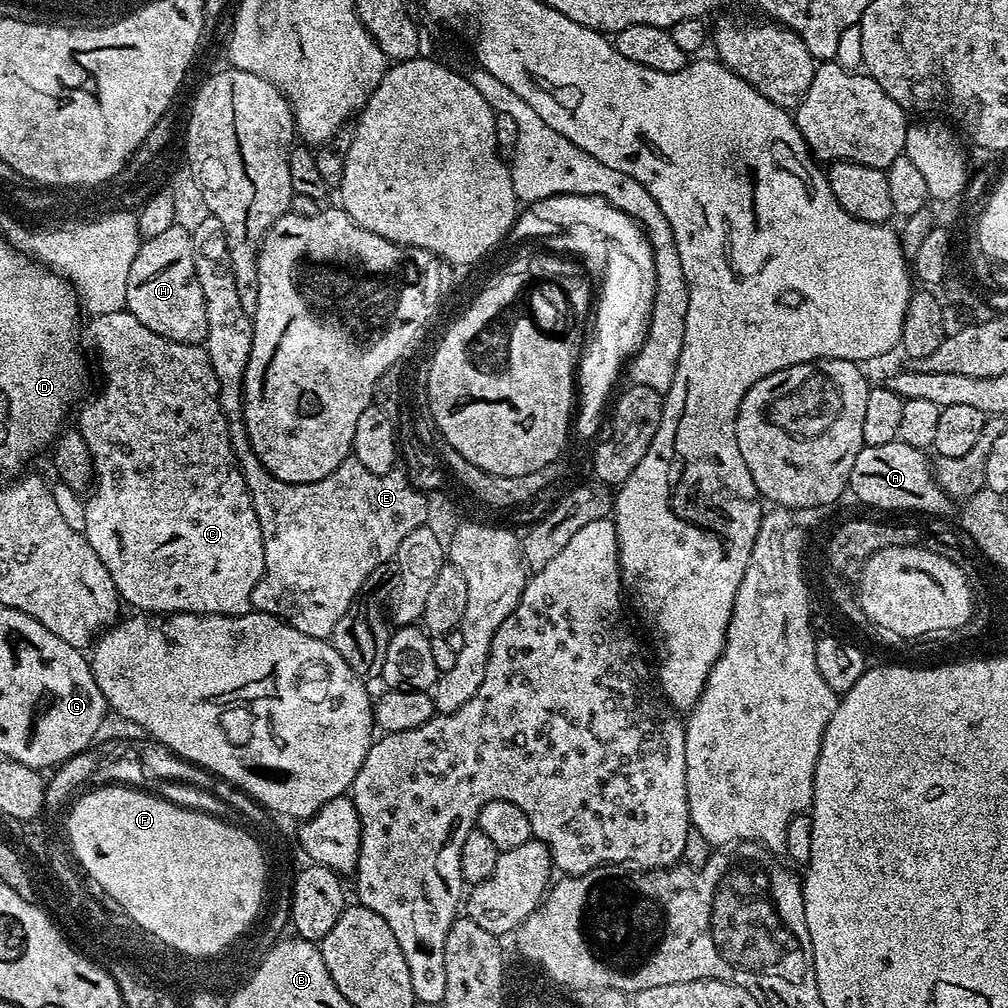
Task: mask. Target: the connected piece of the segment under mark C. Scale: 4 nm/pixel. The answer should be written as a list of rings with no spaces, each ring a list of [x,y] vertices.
[[[126,310],[91,317],[86,324],[86,340],[87,343],[88,340],[92,343],[93,350],[100,355],[100,372],[104,375],[104,385],[101,386],[96,401],[81,410],[80,424],[78,424],[78,430],[92,455],[94,469],[92,497],[87,497],[84,505],[86,526],[83,534],[88,539],[94,554],[102,558],[102,566],[110,570],[110,578],[114,578],[114,586],[118,590],[121,601],[125,605],[133,604],[136,607],[133,609],[144,614],[205,612],[219,616],[240,616],[243,612],[253,611],[254,586],[258,586],[264,573],[262,526],[258,526],[258,514],[254,510],[254,502],[250,498],[240,463],[236,461],[232,449],[228,423],[220,409],[218,378],[214,378],[214,366],[210,366],[207,347],[162,338],[146,330],[146,326],[142,326],[142,322],[138,322],[138,318],[134,318],[134,314]]]

